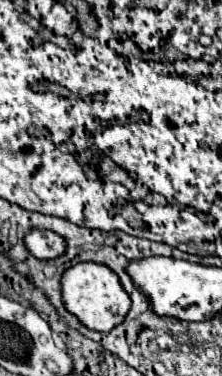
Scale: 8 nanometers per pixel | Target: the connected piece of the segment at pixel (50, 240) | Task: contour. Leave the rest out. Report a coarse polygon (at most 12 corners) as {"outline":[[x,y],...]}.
{"outline":[[30,229],[24,235],[36,259],[58,259],[68,243],[56,231]]}

